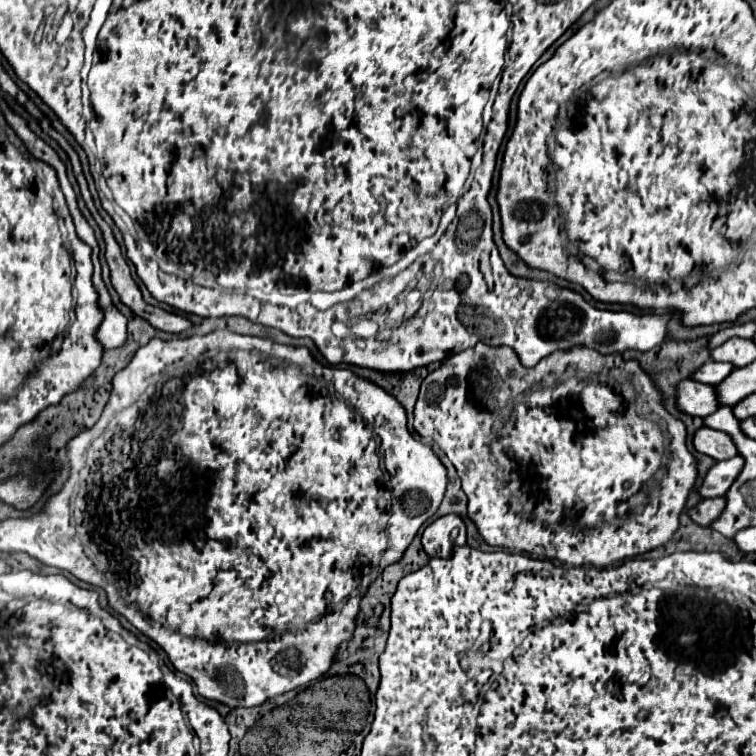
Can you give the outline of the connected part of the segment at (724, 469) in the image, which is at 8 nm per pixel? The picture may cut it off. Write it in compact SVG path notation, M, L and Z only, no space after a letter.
M737 455L733 459L727 459L727 461L719 461L715 463L705 479L703 479L703 485L699 487L699 495L703 499L709 499L709 497L723 497L727 487L733 483L733 479L737 477L737 471L741 471L741 463L743 459Z

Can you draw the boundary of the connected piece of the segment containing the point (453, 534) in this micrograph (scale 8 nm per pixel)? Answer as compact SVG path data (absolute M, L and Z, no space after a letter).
M443 515L423 531L421 545L429 557L449 557L453 545L465 545L465 523L459 515Z

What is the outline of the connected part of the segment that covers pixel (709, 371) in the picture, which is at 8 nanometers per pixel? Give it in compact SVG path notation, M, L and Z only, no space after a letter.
M707 361L707 363L703 363L689 379L715 387L715 385L721 383L731 371L733 371L733 367L731 367L729 363L713 363L713 361Z

